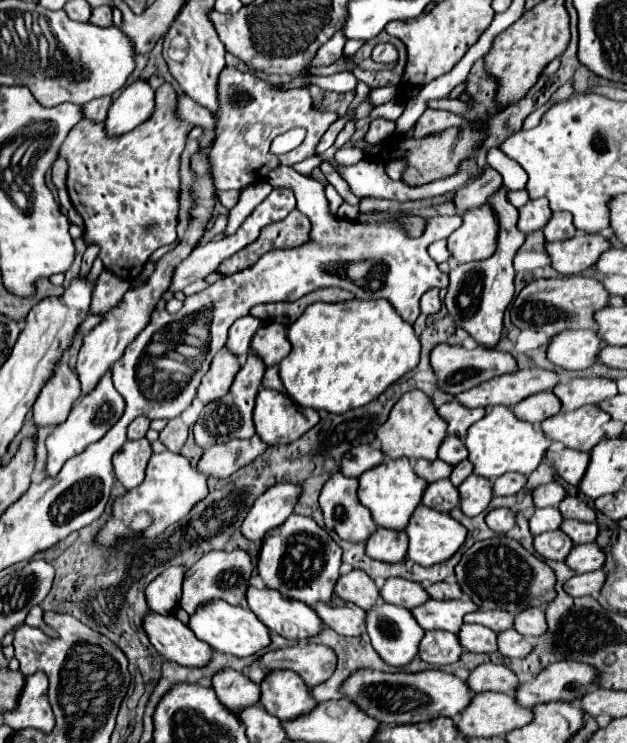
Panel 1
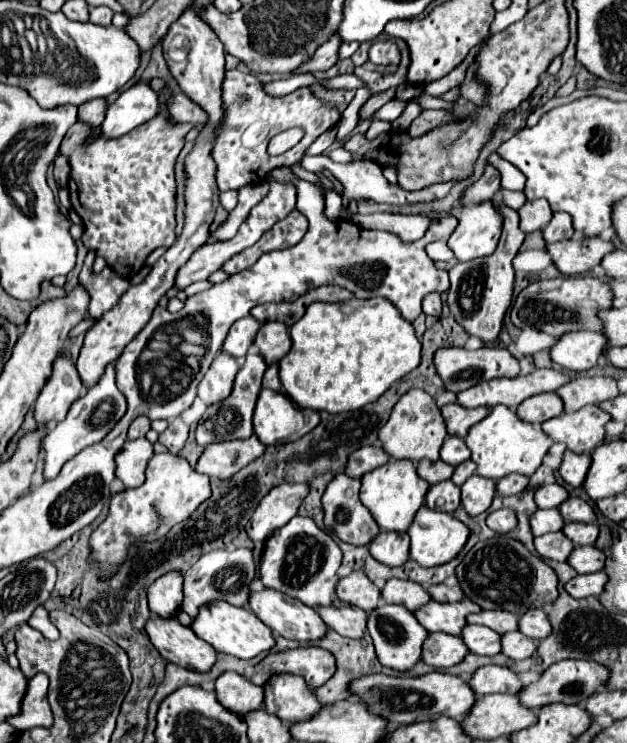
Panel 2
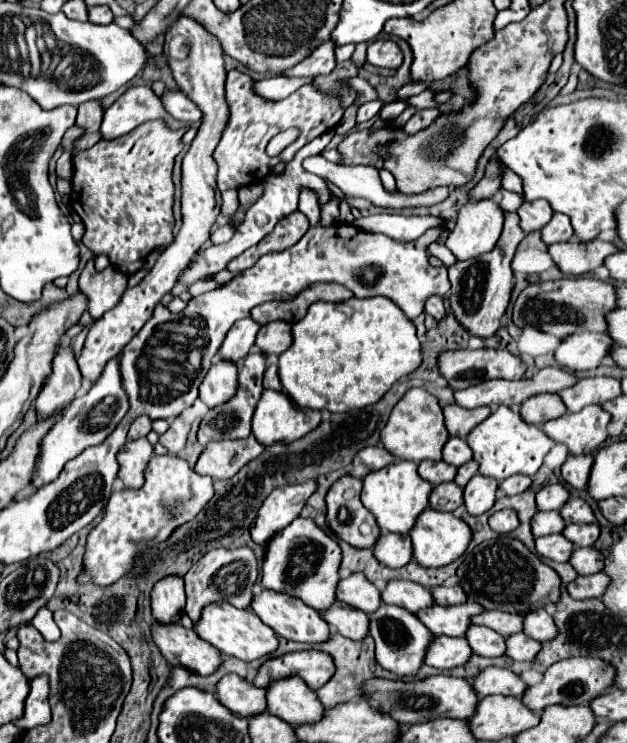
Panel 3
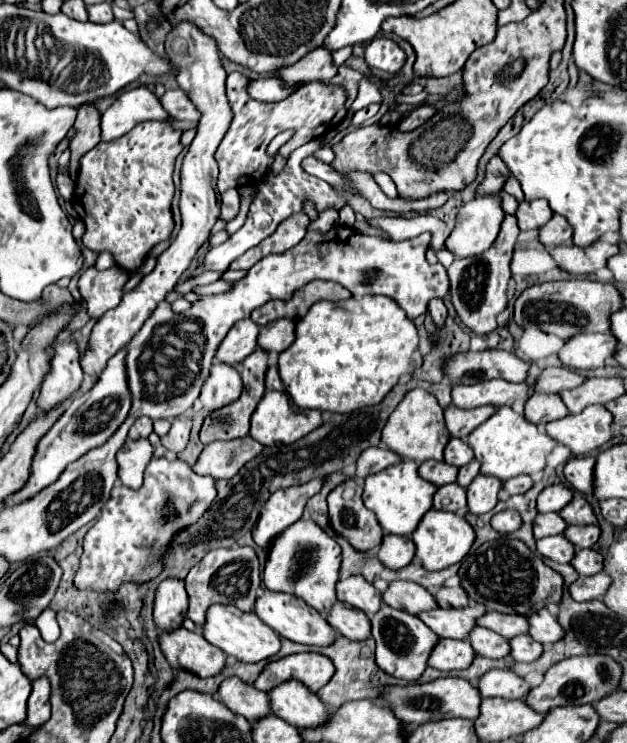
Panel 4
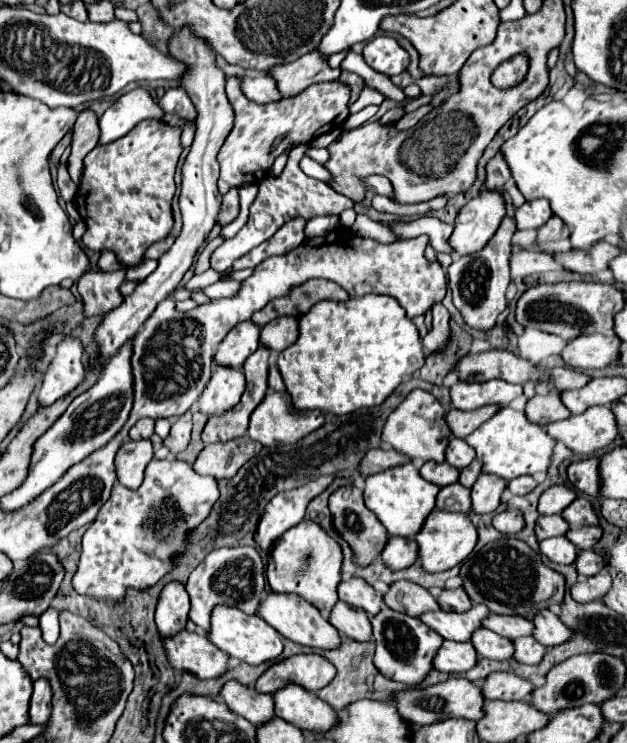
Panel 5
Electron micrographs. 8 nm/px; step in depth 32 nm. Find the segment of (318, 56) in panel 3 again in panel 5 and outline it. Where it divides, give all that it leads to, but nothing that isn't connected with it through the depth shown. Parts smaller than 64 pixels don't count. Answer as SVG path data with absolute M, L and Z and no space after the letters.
M308 52L296 62L280 64L268 72L284 98L290 98L314 82L328 82L340 76L340 68L328 66L328 56L320 56L320 52Z

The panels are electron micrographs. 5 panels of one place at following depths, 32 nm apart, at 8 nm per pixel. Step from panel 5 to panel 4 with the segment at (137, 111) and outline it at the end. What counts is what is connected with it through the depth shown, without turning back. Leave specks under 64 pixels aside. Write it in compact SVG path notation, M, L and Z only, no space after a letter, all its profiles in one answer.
M138 86L122 92L116 102L102 114L102 140L116 140L146 120L166 120L174 129L182 131L197 127L197 123L179 121L168 116L154 92L148 86Z

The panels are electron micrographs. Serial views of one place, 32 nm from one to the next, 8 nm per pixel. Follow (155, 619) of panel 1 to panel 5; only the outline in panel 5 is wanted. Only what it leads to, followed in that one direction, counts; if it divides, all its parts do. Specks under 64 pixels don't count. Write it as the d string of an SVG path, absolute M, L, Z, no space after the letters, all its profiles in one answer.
M184 630L184 632L178 632L176 636L162 638L162 642L164 642L164 650L166 650L166 656L168 656L168 662L178 672L190 672L190 674L194 674L198 678L216 678L216 676L222 676L228 670L228 664L226 664L228 662L228 654L222 652L220 648L216 648L202 634Z

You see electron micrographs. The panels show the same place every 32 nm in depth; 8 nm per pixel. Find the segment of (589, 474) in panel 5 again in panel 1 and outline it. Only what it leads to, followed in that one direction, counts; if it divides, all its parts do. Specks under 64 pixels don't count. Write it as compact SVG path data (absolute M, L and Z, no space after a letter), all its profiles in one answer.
M564 448L560 452L548 450L544 458L550 462L554 472L572 486L580 484L584 472L588 468L588 462L590 462L588 452L576 452L576 450L568 450L568 448Z

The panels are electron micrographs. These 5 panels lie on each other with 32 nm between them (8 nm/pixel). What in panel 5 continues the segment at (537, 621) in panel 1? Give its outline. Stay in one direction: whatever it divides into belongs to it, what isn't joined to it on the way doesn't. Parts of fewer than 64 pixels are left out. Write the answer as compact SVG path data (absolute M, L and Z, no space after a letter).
M540 610L534 618L532 618L534 630L532 636L534 640L538 640L544 646L556 646L566 642L572 636L570 628L564 628L564 624L560 624L560 618L554 616L550 610Z

